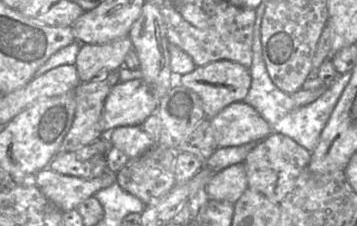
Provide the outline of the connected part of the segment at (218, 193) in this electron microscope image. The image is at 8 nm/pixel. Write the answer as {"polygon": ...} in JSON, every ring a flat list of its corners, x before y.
{"polygon":[[243,163,213,173,205,185,210,200,230,203,235,203,247,189,247,175]]}

